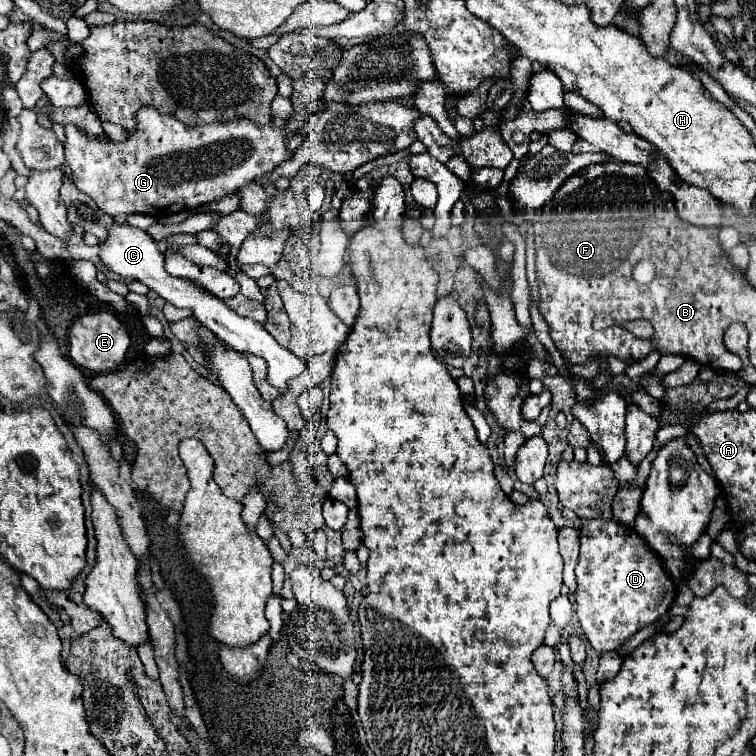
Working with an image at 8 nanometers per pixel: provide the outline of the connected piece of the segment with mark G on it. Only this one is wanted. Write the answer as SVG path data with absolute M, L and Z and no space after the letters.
M150 106L140 108L136 118L138 118L138 130L130 134L130 138L124 144L114 144L110 140L108 142L94 140L82 134L72 124L64 126L66 160L68 160L68 166L72 168L76 188L86 192L98 204L100 210L108 212L114 218L124 218L134 212L160 218L166 214L176 214L182 210L192 210L192 208L210 204L224 196L232 196L244 184L264 176L266 172L276 168L280 162L290 158L290 152L286 150L284 130L276 126L274 120L264 128L256 128L252 120L190 128L182 124L180 120L172 116L164 116L156 108L150 108Z

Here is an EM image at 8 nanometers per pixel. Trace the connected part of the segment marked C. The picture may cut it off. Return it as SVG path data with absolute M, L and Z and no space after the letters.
M112 224L108 228L108 240L100 246L100 260L102 264L118 274L124 280L140 280L150 290L160 294L164 300L178 308L190 308L194 310L194 316L210 330L214 332L222 342L226 342L230 348L236 348L238 352L250 352L256 356L262 356L268 362L268 382L284 394L290 388L290 380L298 378L308 366L298 356L294 356L288 348L280 346L272 334L264 330L258 322L250 318L238 316L234 310L230 310L222 300L216 300L206 290L198 290L190 280L174 278L164 270L164 254L160 252L158 244L140 228L128 226L128 224Z

